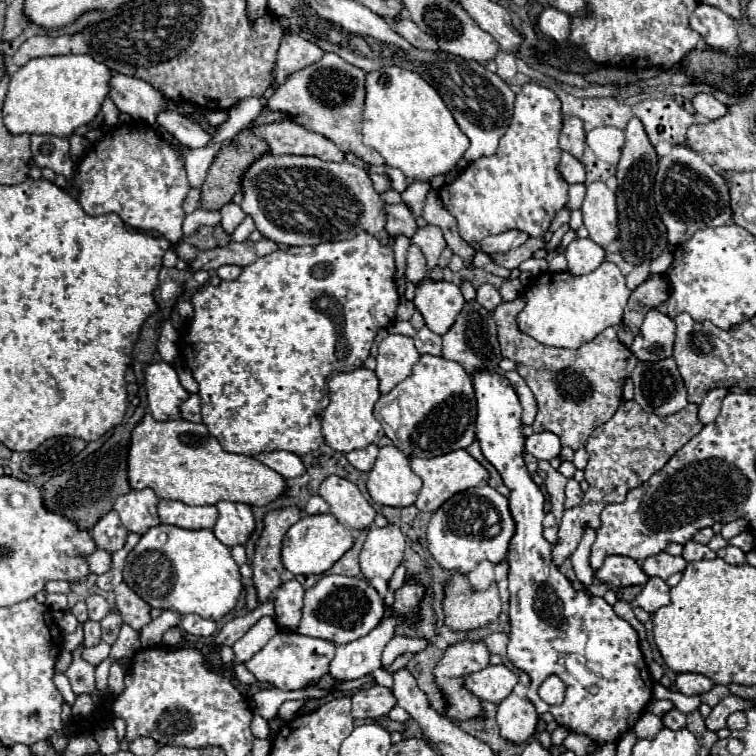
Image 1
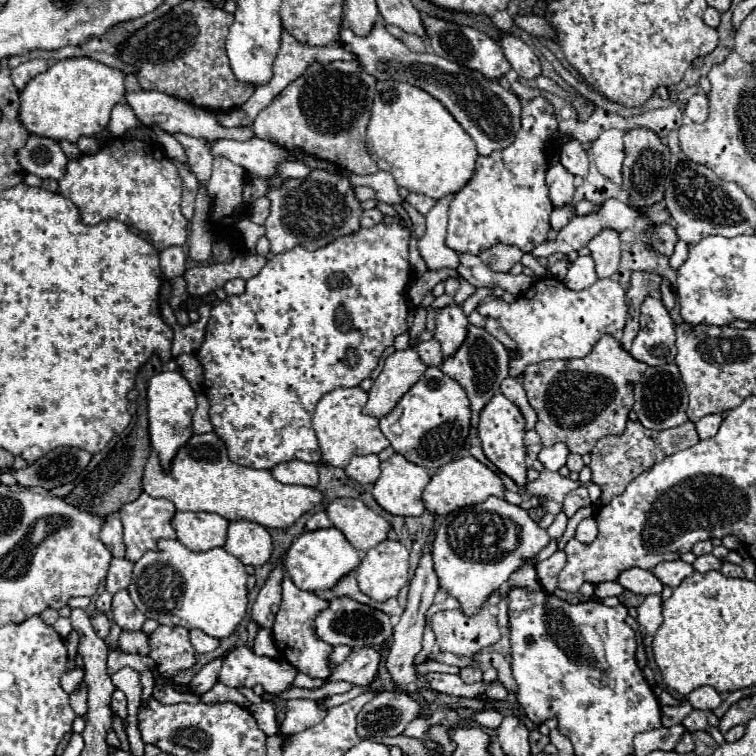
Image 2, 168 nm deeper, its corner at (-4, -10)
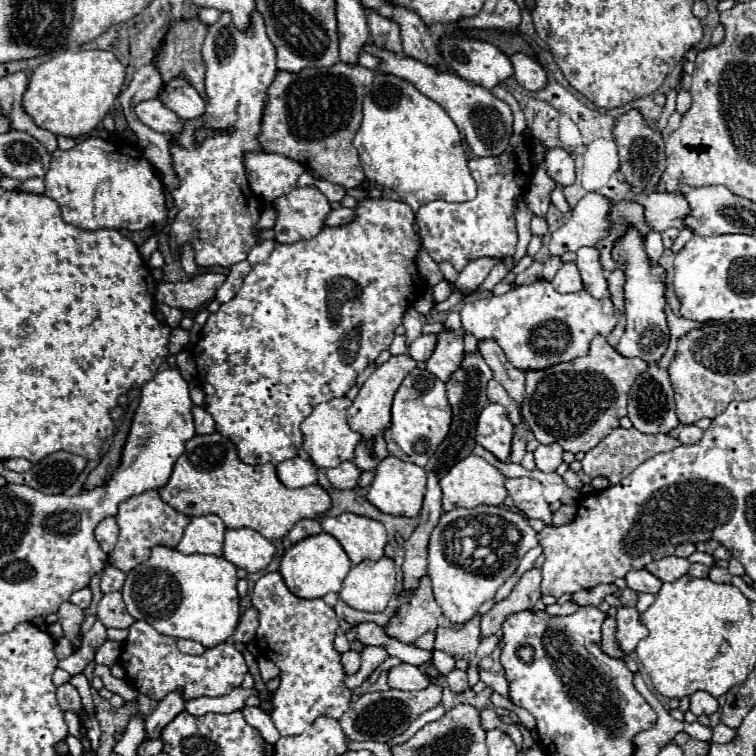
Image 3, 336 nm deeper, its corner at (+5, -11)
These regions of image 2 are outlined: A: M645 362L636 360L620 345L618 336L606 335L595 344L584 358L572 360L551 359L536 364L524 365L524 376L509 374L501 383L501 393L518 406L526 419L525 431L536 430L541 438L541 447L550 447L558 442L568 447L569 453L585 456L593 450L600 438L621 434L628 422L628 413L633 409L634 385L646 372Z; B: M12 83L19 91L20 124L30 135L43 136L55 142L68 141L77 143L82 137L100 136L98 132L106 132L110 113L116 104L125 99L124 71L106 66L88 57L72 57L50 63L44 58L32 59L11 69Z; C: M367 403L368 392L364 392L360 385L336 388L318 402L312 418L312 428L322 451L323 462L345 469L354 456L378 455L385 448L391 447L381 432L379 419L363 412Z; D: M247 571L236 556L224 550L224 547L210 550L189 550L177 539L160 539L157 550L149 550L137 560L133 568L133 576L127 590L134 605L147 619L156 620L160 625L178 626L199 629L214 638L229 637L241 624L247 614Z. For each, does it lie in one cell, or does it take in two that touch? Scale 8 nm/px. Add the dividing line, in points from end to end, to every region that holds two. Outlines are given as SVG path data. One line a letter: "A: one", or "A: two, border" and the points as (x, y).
A: two, border (519, 377), (527, 401), (536, 415), (535, 429)
B: two, border (50, 63), (44, 71), (34, 75), (20, 91)
C: one
D: one

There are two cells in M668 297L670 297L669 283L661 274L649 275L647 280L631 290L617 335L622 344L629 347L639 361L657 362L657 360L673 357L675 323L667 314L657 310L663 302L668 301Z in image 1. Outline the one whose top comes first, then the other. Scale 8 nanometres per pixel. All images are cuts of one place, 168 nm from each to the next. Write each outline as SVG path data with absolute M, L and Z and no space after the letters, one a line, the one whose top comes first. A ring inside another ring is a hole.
M661 274L649 275L634 290L631 290L630 299L625 308L622 325L617 329L618 339L626 347L630 347L635 336L640 333L644 318L651 308L661 306L670 297L669 283Z
M657 308L648 310L640 333L629 347L642 362L657 362L673 357L675 323L672 318Z

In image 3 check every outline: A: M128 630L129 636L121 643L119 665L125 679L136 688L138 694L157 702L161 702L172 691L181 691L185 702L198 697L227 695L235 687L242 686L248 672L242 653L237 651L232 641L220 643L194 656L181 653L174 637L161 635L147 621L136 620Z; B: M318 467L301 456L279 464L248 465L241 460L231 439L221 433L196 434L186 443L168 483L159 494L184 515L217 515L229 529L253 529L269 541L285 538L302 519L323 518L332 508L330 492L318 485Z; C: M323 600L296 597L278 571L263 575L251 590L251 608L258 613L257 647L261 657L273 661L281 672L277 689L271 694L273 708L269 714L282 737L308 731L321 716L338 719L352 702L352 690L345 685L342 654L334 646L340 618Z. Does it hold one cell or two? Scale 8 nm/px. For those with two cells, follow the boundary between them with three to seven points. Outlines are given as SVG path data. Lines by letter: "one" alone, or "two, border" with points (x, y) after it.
A: one
B: two, border (276, 466), (276, 475), (287, 487), (298, 488), (317, 483)
C: one

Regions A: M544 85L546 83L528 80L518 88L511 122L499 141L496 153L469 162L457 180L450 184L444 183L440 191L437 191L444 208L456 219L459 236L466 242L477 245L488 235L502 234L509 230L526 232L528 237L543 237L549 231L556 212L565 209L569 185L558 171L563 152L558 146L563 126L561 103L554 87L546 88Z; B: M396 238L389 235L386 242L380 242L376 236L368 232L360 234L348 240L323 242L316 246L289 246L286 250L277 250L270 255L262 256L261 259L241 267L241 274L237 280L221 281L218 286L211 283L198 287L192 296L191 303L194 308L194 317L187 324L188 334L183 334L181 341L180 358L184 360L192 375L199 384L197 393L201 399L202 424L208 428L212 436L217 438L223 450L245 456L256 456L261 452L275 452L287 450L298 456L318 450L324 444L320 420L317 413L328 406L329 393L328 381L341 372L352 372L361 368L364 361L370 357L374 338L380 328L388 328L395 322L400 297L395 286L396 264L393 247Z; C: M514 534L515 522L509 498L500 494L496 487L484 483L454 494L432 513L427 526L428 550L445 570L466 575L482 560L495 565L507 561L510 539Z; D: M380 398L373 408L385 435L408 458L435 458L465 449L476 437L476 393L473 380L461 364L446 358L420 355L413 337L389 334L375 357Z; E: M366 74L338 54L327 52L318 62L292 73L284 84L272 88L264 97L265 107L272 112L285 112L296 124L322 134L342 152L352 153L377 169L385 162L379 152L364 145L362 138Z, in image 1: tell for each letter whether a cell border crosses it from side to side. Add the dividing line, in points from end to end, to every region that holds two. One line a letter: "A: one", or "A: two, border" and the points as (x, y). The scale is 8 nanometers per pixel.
A: one
B: one
C: one
D: two, border (420, 355), (411, 367), (411, 372), (389, 391), (381, 394)
E: one

